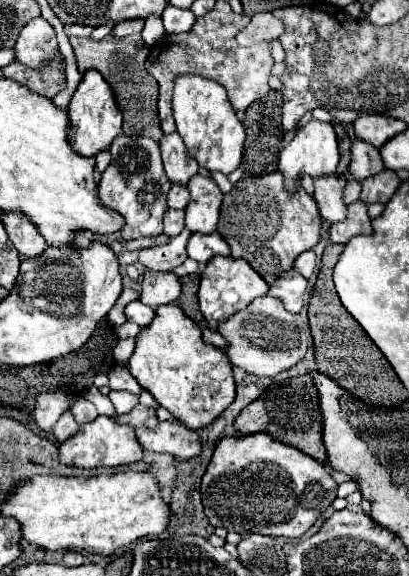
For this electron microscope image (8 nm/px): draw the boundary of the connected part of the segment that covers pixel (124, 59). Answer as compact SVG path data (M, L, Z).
M107 34L103 40L69 36L69 42L73 46L79 72L85 74L85 70L95 68L111 84L117 104L119 104L119 110L123 114L123 132L127 136L149 136L159 142L163 136L161 126L159 126L159 116L157 116L159 84L145 70L145 60L151 50L143 42L141 34L133 34L133 36L125 36L125 38L117 38L113 34Z

